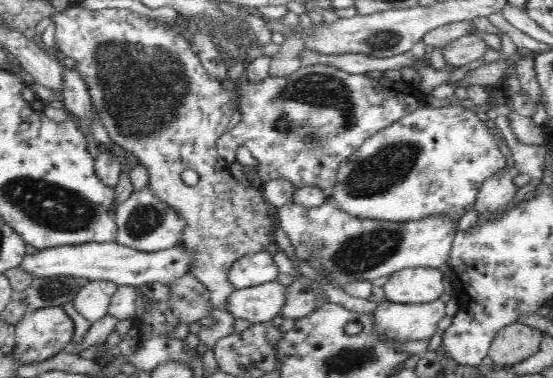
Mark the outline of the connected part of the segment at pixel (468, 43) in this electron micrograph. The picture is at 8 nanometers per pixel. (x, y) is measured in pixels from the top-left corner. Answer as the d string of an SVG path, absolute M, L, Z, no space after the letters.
M467 34L442 47L441 54L449 66L455 66L457 69L473 61L482 60L487 50L489 46L484 40L474 34Z

